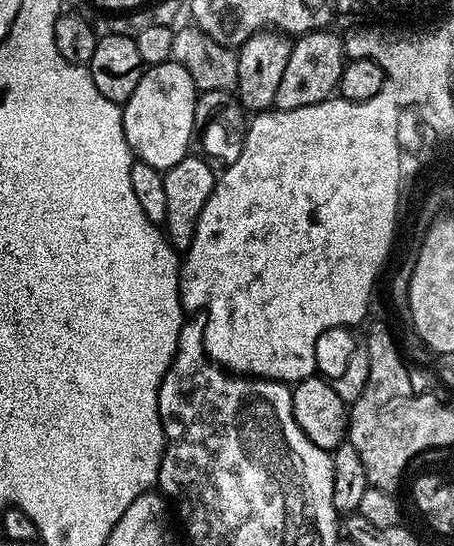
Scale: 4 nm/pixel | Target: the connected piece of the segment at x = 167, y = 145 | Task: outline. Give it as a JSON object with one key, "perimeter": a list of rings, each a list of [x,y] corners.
{"perimeter":[[[169,60],[157,66],[147,67],[142,80],[138,80],[138,88],[134,88],[134,92],[130,92],[130,100],[123,103],[122,106],[124,135],[133,155],[139,161],[150,164],[155,170],[161,172],[165,172],[172,165],[178,164],[189,153],[188,141],[194,138],[194,108],[197,97],[198,91],[194,80],[190,76],[190,72],[186,72],[186,68],[182,68],[182,64]]]}

